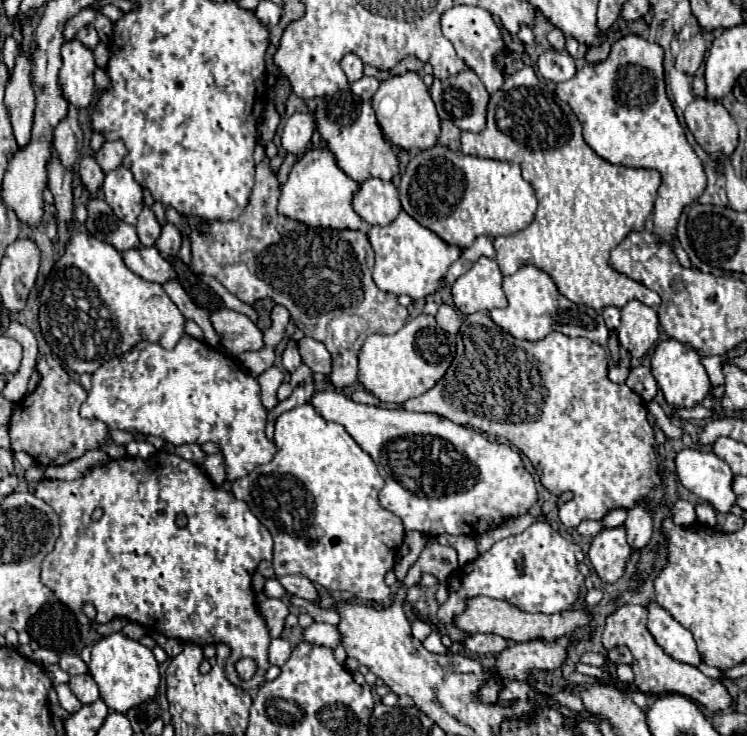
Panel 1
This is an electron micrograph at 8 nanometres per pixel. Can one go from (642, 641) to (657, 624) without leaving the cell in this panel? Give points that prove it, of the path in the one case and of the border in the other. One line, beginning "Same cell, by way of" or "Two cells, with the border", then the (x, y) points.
Two cells, with the border (647, 607), (647, 627), (654, 640), (660, 645), (660, 648), (674, 660), (682, 662), (682, 664), (698, 667)

